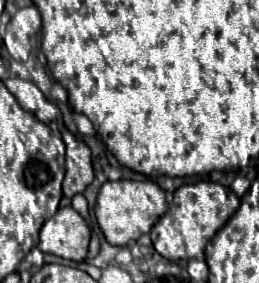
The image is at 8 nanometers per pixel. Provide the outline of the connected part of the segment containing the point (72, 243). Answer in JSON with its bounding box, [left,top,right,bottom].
[39,207,91,263]

